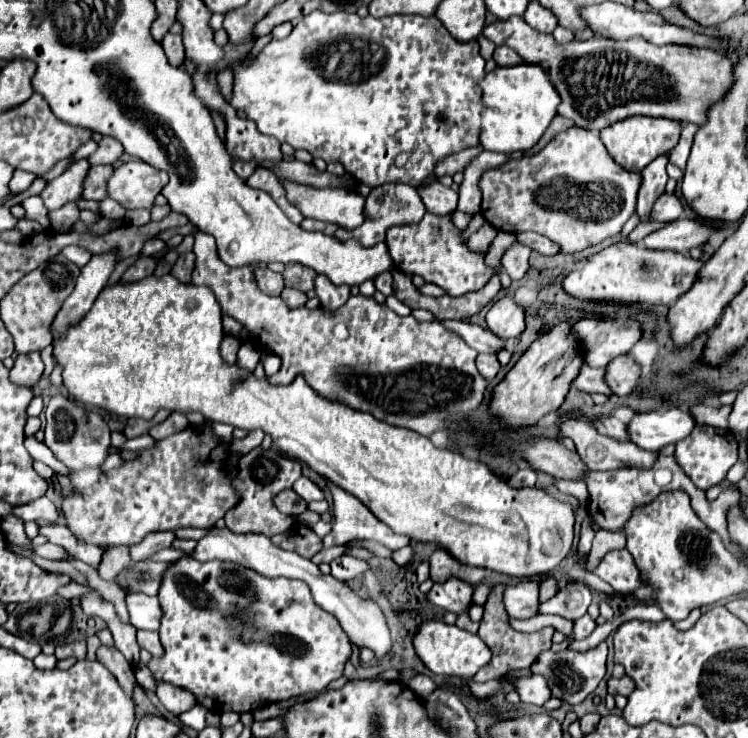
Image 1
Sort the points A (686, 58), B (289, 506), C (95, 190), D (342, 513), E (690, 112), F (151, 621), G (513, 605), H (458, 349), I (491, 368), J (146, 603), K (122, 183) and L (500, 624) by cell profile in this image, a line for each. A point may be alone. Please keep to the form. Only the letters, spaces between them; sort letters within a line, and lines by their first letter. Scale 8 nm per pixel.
A E
B
C
D
F J
G
H
I
K
L

